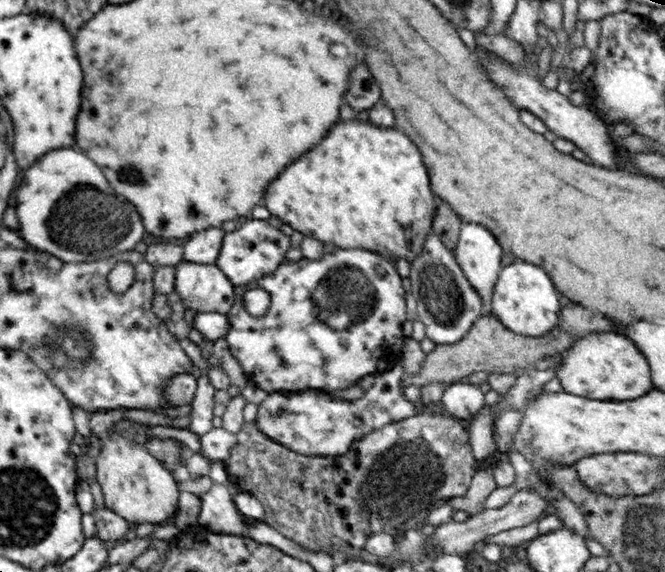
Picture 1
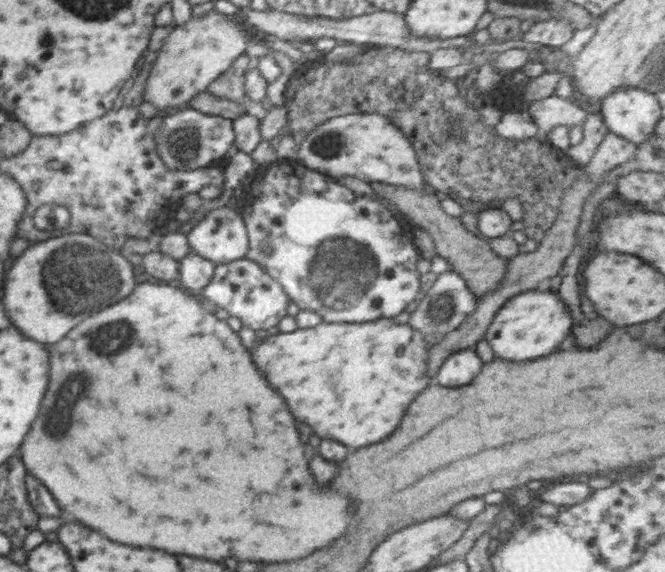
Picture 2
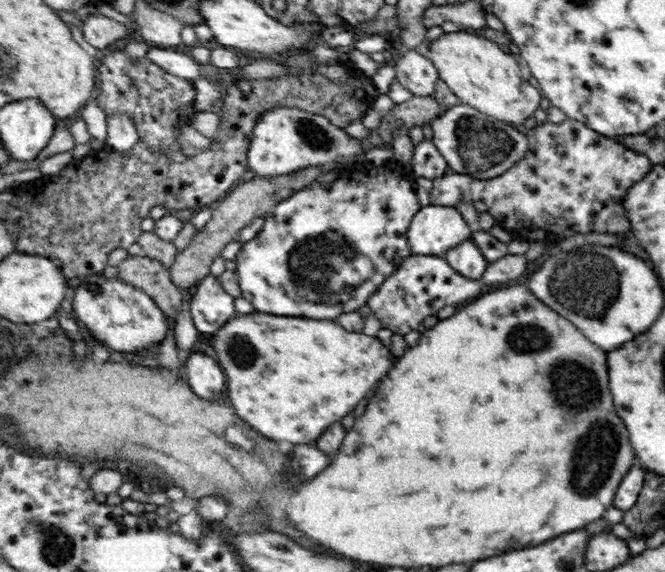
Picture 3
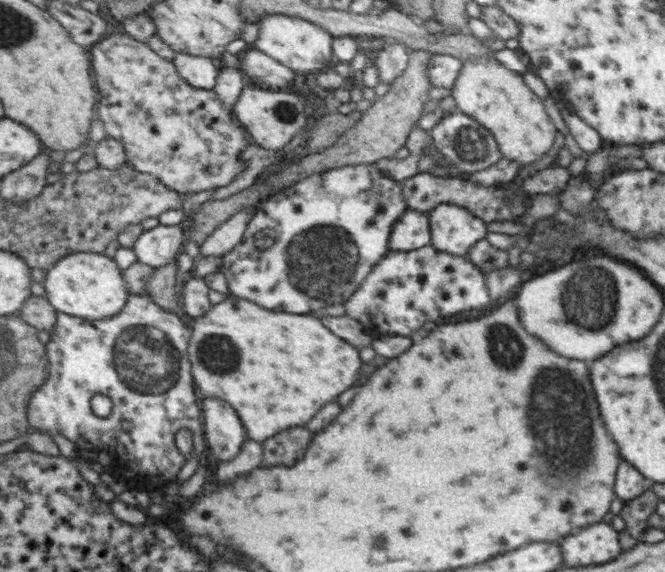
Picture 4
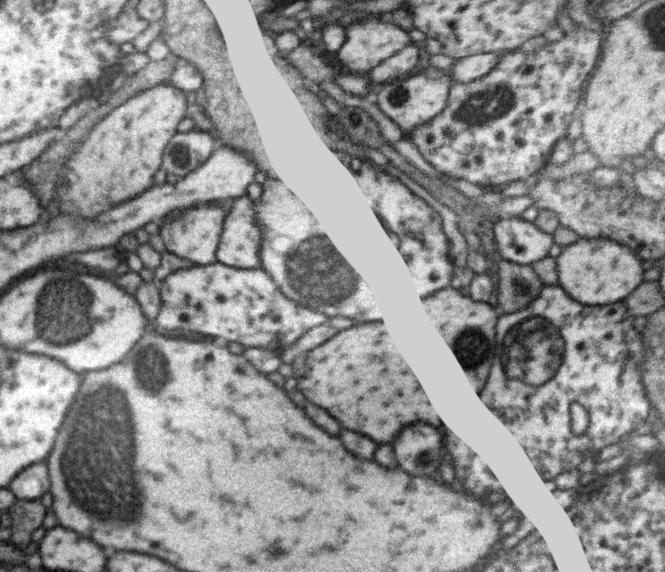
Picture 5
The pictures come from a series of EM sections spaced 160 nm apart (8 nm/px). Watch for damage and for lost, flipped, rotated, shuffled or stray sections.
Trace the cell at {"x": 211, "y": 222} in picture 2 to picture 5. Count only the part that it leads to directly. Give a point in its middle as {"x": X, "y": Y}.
{"x": 237, "y": 247}

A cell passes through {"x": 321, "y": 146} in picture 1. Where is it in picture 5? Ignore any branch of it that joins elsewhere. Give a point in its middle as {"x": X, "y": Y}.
{"x": 372, "y": 378}

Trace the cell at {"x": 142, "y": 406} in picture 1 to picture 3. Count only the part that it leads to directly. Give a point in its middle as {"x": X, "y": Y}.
{"x": 573, "y": 182}

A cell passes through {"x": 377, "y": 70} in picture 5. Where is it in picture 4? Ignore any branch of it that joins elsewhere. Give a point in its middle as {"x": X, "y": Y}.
{"x": 265, "y": 70}

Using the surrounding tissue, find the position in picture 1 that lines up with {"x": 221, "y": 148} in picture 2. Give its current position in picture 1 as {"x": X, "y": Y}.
{"x": 185, "y": 384}

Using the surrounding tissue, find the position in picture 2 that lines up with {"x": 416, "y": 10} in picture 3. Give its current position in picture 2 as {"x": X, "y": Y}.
{"x": 248, "y": 10}

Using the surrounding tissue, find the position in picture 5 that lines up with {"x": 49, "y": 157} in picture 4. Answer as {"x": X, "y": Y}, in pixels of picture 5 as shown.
{"x": 629, "y": 148}

